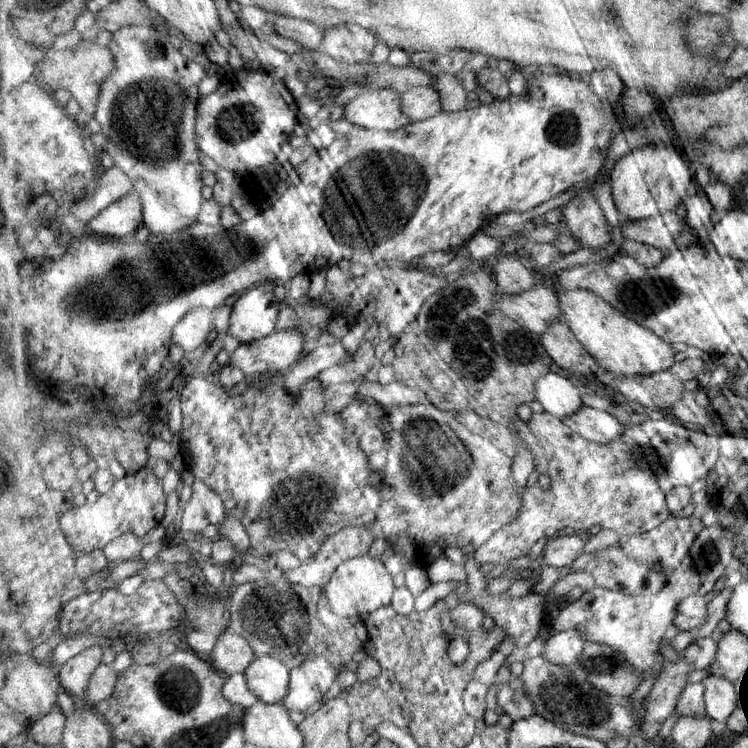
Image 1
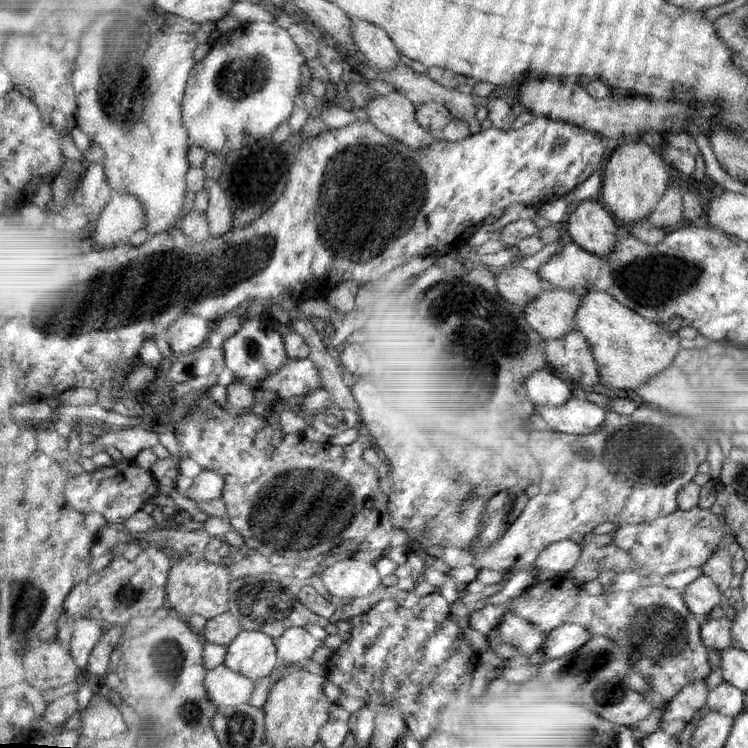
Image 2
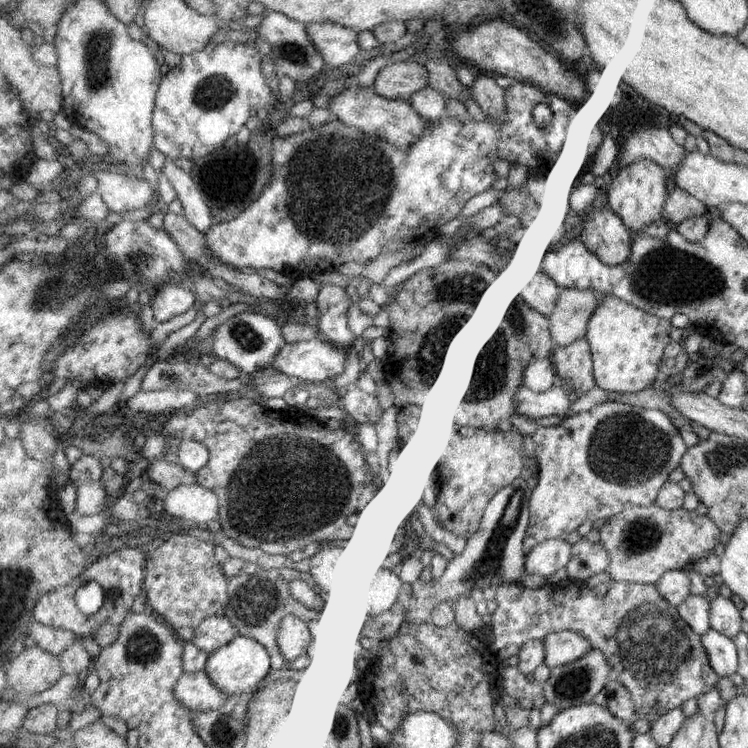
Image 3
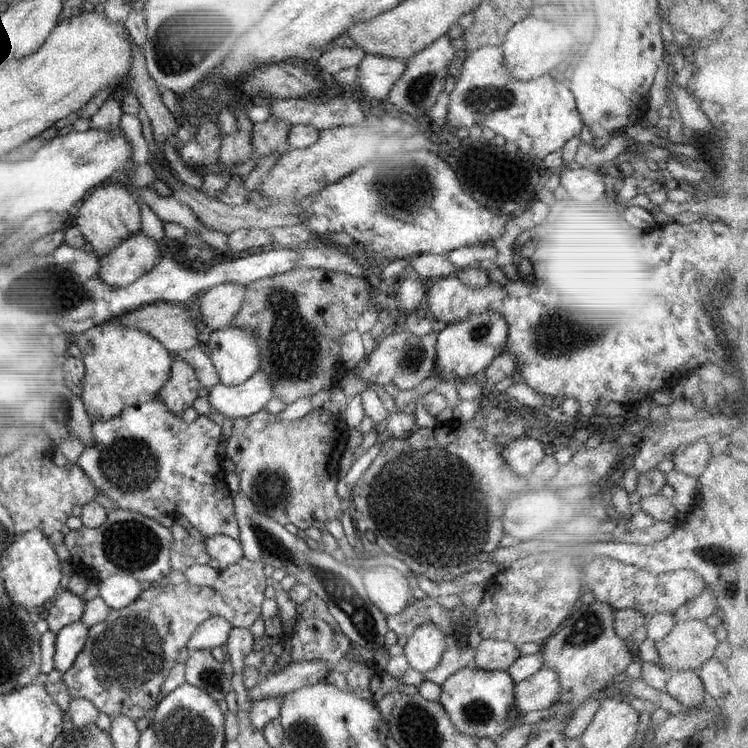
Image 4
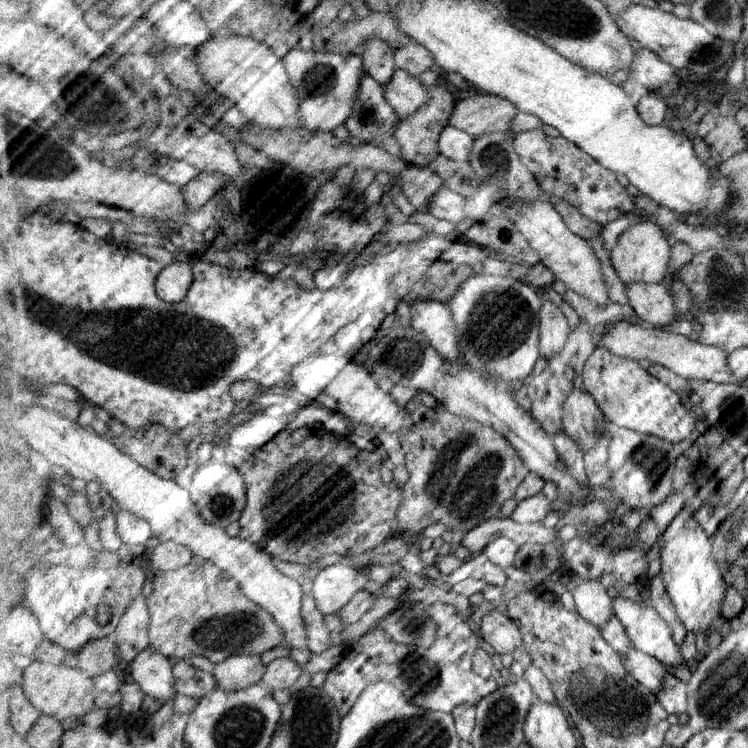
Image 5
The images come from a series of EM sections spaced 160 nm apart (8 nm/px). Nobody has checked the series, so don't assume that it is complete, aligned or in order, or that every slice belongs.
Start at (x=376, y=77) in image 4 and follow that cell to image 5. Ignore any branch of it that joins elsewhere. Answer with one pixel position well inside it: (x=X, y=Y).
(x=406, y=95)

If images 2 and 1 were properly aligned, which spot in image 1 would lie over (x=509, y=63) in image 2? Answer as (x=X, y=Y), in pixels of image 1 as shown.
(x=511, y=42)

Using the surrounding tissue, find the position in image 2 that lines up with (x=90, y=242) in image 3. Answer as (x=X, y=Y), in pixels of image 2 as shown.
(x=97, y=261)

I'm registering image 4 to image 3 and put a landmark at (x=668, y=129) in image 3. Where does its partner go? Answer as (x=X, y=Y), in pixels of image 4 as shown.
(x=77, y=134)

